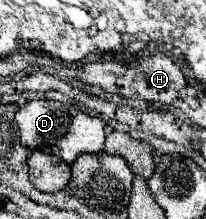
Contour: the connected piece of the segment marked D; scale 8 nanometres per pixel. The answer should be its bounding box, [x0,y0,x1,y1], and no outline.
[16,100,106,164]

